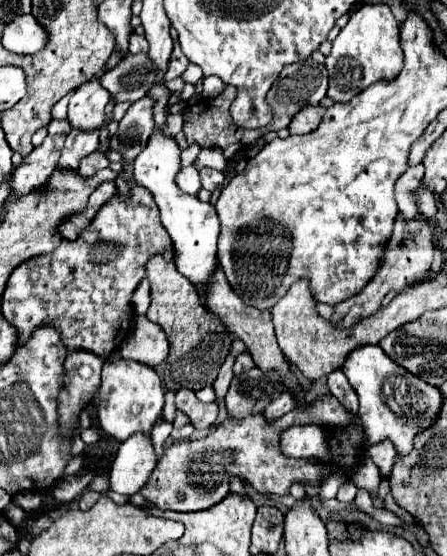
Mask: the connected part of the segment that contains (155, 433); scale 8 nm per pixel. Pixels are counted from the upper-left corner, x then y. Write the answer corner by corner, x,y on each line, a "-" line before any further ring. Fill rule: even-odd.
160,419
156,425
154,425
154,429
152,429
152,441
154,441
154,445
156,445
156,453
158,453
158,457
162,457
162,453
164,453
164,439
170,435
170,431
172,431
172,423
168,423
168,421
164,421
164,419

